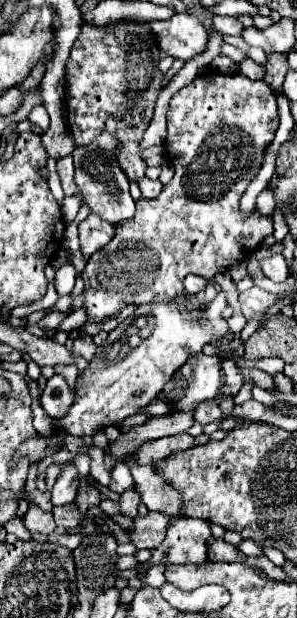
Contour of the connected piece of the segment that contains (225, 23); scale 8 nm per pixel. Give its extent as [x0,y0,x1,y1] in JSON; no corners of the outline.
[213,16,243,36]

